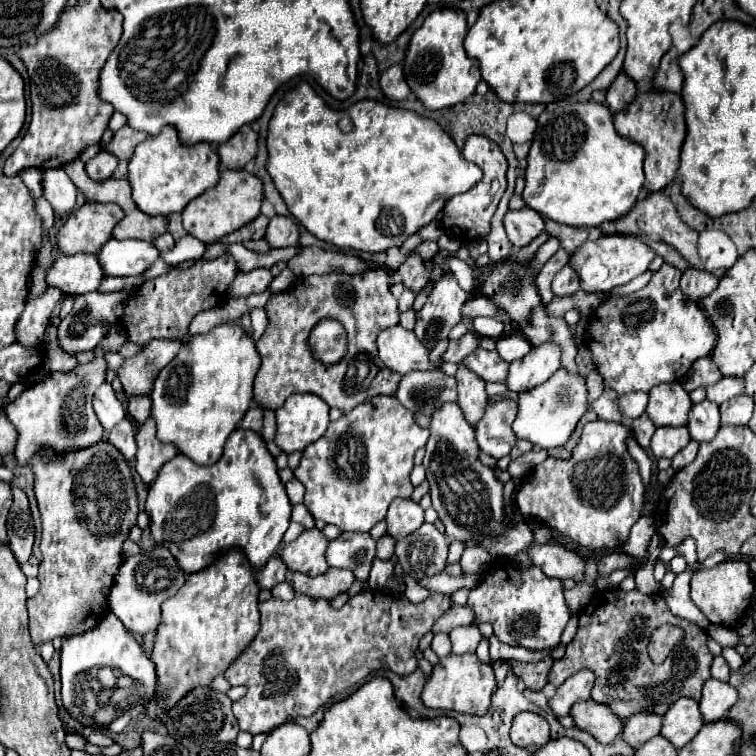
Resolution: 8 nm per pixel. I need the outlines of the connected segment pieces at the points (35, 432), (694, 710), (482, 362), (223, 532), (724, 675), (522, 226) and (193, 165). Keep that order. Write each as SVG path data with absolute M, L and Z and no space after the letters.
M118 326L112 328L110 336L104 338L100 346L94 350L96 358L90 364L78 366L70 374L54 372L44 382L26 388L14 402L6 406L4 412L18 432L18 440L14 448L14 456L18 464L30 464L34 458L34 450L38 448L50 448L56 454L64 454L72 450L90 448L104 438L104 428L100 426L100 420L92 410L92 394L106 378L104 350L116 352L124 342L126 342L126 334Z
M680 698L664 714L660 734L680 750L700 732L702 726L704 722L700 718L700 708L696 706L696 700Z
M478 348L468 354L462 364L468 366L468 370L472 370L474 374L478 374L484 382L504 382L504 378L508 376L508 362L502 360L496 350L488 352Z
M234 430L224 444L222 458L212 466L200 466L182 454L172 458L172 462L168 462L164 470L160 470L156 482L150 486L146 500L146 514L150 518L152 540L168 548L186 574L208 568L218 554L232 548L240 548L252 568L262 568L270 560L270 556L280 548L282 536L290 524L290 512L292 504L278 476L274 458L268 452L264 440L258 434L252 434L250 430Z
M716 656L714 658L714 664L712 664L712 678L720 680L720 682L726 682L730 676L730 670L728 670L728 664L722 656Z
M530 208L510 210L504 216L504 226L506 226L510 242L516 248L522 248L522 246L528 246L536 236L544 232L544 218Z
M164 126L156 136L148 136L136 146L128 162L128 182L132 186L132 200L136 206L150 216L168 216L182 212L190 200L216 186L220 178L220 160L210 144L202 142L196 146L180 146L176 130Z

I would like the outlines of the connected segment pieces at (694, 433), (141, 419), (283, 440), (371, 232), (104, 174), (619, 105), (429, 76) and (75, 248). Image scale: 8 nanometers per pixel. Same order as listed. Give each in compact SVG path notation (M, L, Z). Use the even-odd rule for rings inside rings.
M700 402L694 404L690 414L688 414L688 430L690 430L690 438L696 442L710 442L718 428L720 428L720 412L718 406L714 402Z
M128 398L128 412L138 424L144 424L150 418L150 398Z
M292 394L282 408L276 410L276 438L274 442L286 454L304 450L308 444L316 442L328 428L328 404L316 394Z
M302 82L302 84L298 84L296 88L292 88L290 92L284 94L284 98L278 102L278 106L276 106L276 110L274 110L274 114L272 114L270 122L268 122L268 138L266 138L268 162L266 162L266 170L268 170L268 174L272 176L272 180L274 180L276 188L278 188L278 192L280 192L280 196L284 198L288 210L290 210L290 214L292 214L310 234L314 234L316 238L320 238L320 240L324 240L324 242L332 242L332 244L338 246L338 248L352 248L352 250L370 252L370 254L374 254L374 252L384 252L384 250L394 248L394 246L402 246L402 242L404 242L408 236L416 234L422 226L430 224L430 222L438 216L438 212L444 208L444 204L446 204L454 194L470 190L470 188L482 178L482 170L480 170L476 164L464 160L464 156L460 154L460 150L458 150L456 144L452 142L452 138L450 138L434 120L430 120L430 118L422 118L422 116L418 116L418 114L414 114L414 112L410 112L410 110L392 108L392 106L386 106L386 104L376 102L376 100L362 100L362 102L356 102L356 104L352 104L344 114L352 120L352 126L354 126L352 132L342 132L340 126L338 126L338 122L340 122L340 118L342 118L340 112L328 108L328 106L324 104L324 100L312 90L312 86L306 84L306 82Z
M102 150L98 156L94 156L90 162L86 162L86 174L94 180L94 182L104 182L112 176L112 172L118 166L118 158L112 156L110 152Z
M620 72L616 76L616 80L612 82L612 86L606 90L606 100L608 100L606 106L610 108L612 114L616 114L616 112L624 110L632 102L636 92L638 92L636 90L636 82L630 80L624 72Z
M442 8L434 10L410 38L410 46L402 62L404 78L428 110L442 110L464 102L474 94L476 84L482 80L478 62L468 58L464 52L466 32L466 14L456 8Z
M86 202L76 208L56 234L56 248L62 254L96 254L112 238L122 210L116 204Z

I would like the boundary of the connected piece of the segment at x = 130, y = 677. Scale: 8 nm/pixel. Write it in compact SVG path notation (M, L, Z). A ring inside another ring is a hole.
M110 614L88 632L68 636L62 640L62 702L68 714L84 726L100 728L104 732L122 732L130 720L142 716L144 704L156 692L156 672L152 660L144 654L134 636L124 630L122 622ZM108 666L118 672L116 690L98 690L96 670Z

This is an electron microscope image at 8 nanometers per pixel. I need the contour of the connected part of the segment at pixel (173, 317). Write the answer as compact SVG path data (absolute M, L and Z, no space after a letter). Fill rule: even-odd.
M224 254L216 260L200 260L190 268L170 268L166 274L146 280L140 286L140 298L126 304L124 314L120 316L120 328L128 334L130 342L140 346L152 338L182 338L188 332L190 320L200 310L214 308L226 298L226 292L236 274L238 266L230 254Z

